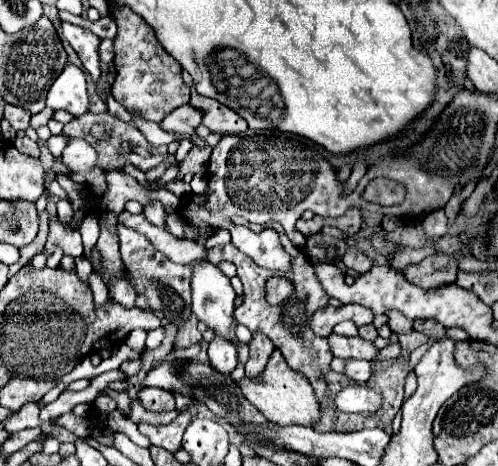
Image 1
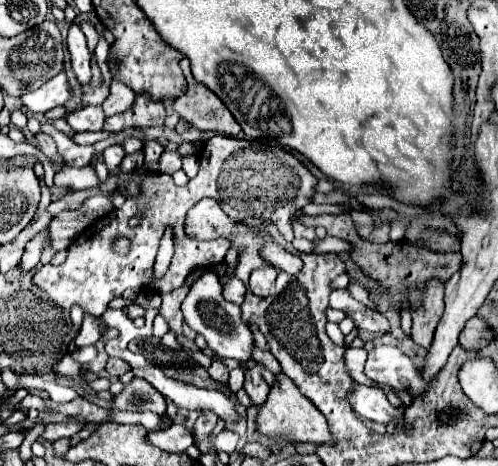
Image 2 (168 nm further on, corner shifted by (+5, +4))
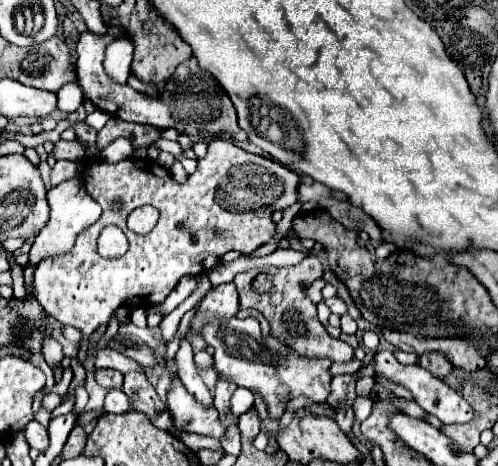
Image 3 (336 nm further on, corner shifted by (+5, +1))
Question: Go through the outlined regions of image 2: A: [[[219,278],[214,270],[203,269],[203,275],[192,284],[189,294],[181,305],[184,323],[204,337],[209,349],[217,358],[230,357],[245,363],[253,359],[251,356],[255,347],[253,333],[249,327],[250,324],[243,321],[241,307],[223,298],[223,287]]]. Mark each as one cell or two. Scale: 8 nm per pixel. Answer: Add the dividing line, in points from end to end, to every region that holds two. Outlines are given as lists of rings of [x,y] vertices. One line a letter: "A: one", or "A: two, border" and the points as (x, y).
A: one

